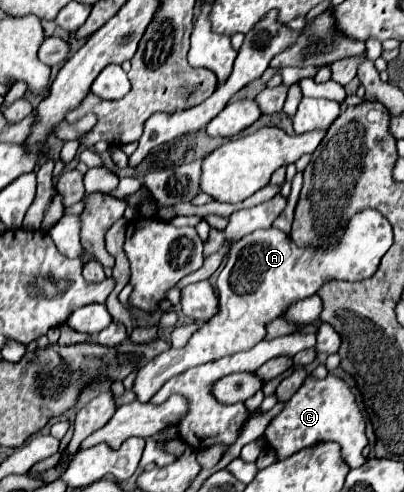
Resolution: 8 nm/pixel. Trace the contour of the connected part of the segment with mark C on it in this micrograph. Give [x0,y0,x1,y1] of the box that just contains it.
[263,375,367,469]

